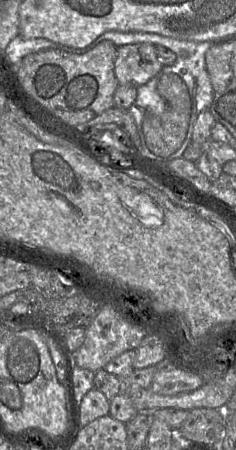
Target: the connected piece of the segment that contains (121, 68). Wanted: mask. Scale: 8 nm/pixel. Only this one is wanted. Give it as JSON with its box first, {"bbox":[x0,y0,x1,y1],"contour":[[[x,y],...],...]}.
{"bbox":[114,44,163,86],"contour":[[[126,44],[117,48],[114,73],[119,85],[140,86],[157,75],[163,66],[155,45]]]}

